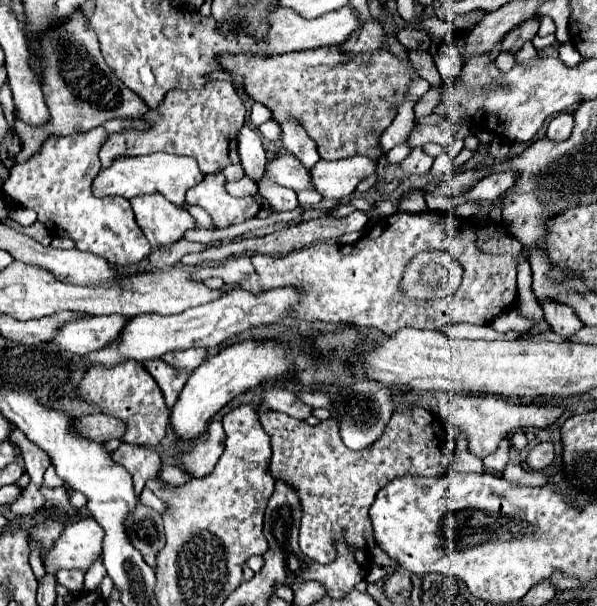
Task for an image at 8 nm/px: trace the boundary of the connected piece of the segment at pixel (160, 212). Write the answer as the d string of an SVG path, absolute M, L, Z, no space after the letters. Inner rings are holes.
M134 197L130 199L130 205L134 209L138 225L142 227L146 239L154 249L182 239L184 231L194 227L194 219L184 209L172 205L166 197Z

